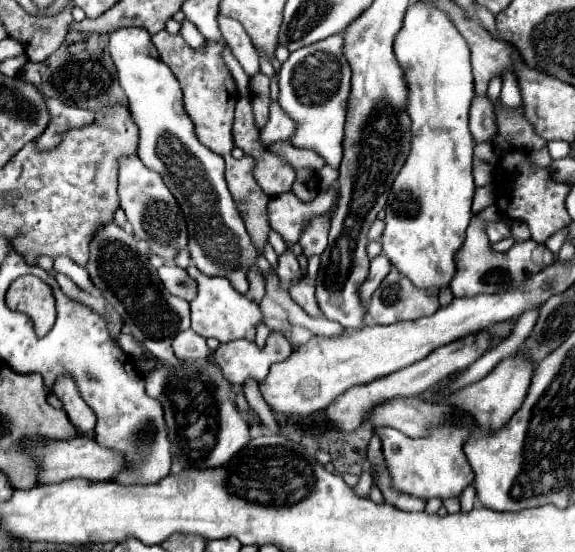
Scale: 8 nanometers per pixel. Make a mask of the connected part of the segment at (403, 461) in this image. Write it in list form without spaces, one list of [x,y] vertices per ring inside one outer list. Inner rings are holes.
[[[449,424],[431,428],[431,432],[423,438],[405,436],[403,432],[397,432],[393,428],[381,428],[375,432],[381,436],[383,456],[393,480],[393,488],[397,488],[397,492],[421,496],[421,500],[445,500],[459,496],[475,478],[463,454],[463,442],[465,436],[469,436],[469,428],[461,428],[461,424],[457,424],[457,428],[449,428]]]

